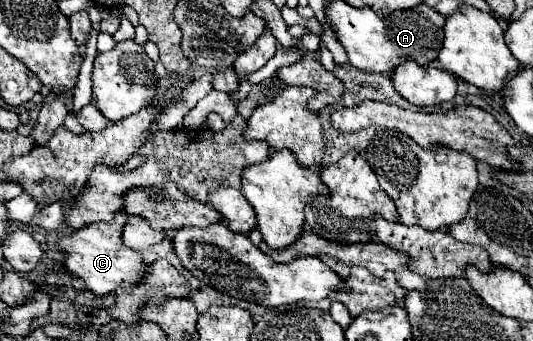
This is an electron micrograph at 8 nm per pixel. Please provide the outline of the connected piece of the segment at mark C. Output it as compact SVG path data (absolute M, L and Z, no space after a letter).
M117 213L111 223L91 223L87 227L75 231L69 237L63 237L59 243L59 247L65 255L65 269L75 273L79 279L83 279L87 289L91 293L95 293L97 297L111 295L119 287L131 289L131 287L139 285L143 281L143 277L147 275L147 265L145 265L143 257L137 251L123 245L121 233L123 233L125 223L127 223L127 215Z

